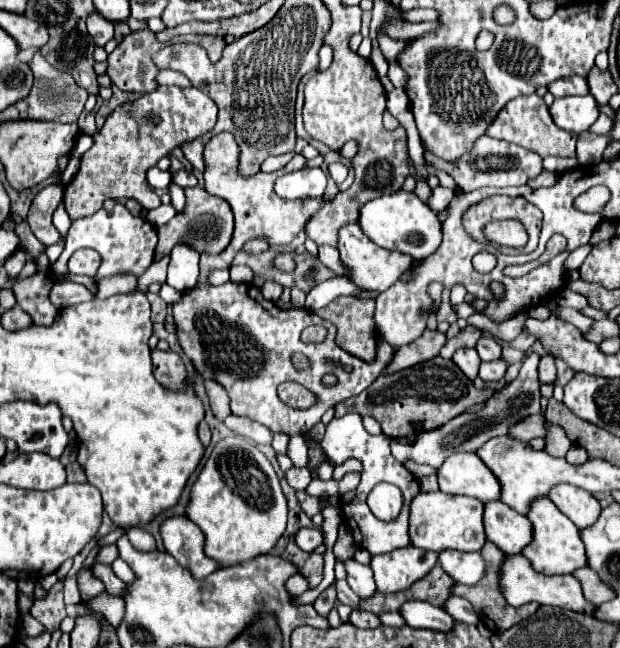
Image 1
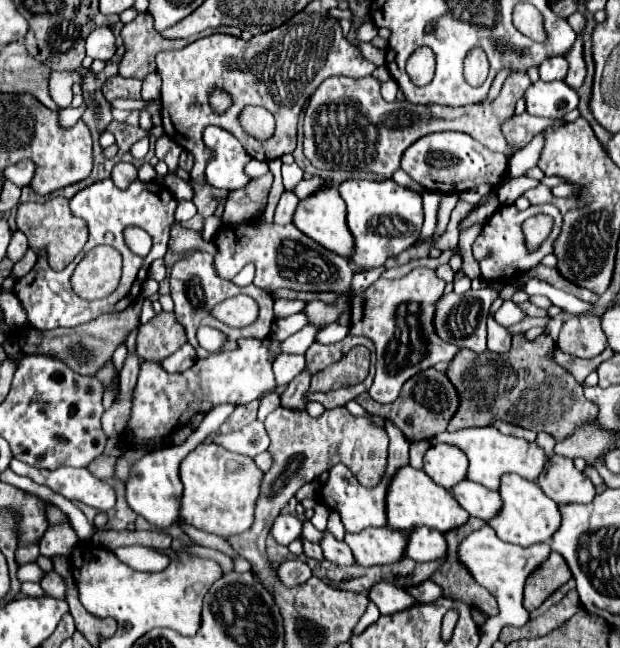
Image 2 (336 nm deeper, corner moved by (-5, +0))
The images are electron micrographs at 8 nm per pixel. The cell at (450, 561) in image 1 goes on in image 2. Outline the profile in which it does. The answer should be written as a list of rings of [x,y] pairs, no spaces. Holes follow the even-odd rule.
[[[419,526],[407,534],[409,544],[405,546],[405,556],[415,562],[439,560],[447,554],[447,542],[441,532]]]

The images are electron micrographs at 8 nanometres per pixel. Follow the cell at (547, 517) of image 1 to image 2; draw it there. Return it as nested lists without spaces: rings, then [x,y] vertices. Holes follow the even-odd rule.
[[[505,474],[505,476],[501,476],[499,494],[503,500],[501,512],[497,512],[497,516],[493,516],[493,520],[487,520],[487,526],[491,526],[501,540],[519,544],[523,548],[537,544],[537,542],[551,540],[551,536],[555,534],[555,530],[561,524],[559,506],[549,496],[545,496],[545,492],[535,482],[525,480],[517,474]]]

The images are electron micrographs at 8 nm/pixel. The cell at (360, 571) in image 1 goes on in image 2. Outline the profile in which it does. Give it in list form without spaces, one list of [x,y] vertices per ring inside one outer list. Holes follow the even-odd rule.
[[[323,532],[323,538],[319,542],[325,560],[339,564],[339,566],[351,566],[355,564],[353,560],[353,552],[347,548],[347,544],[343,540],[337,540],[331,532]]]

